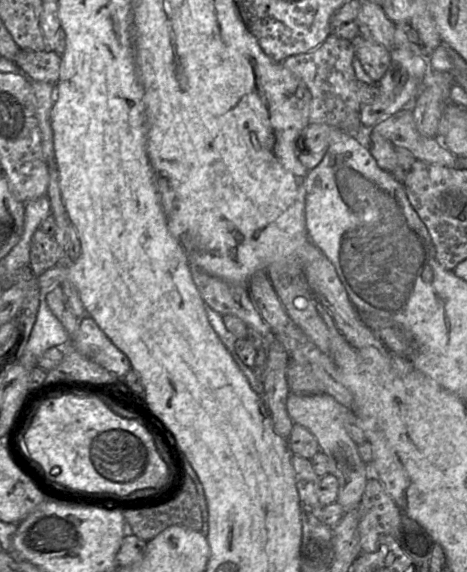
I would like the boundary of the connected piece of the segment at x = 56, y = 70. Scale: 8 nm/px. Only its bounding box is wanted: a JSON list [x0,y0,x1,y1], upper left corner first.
[16,50,61,85]

